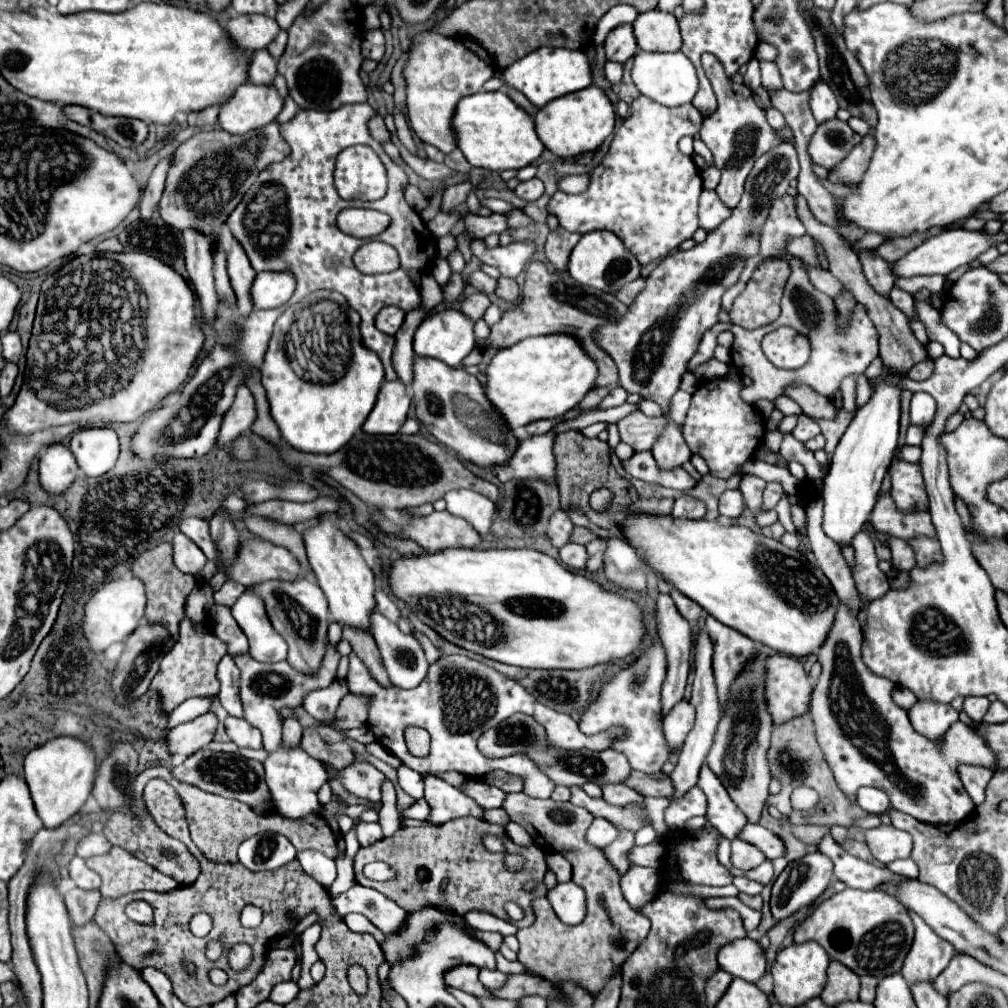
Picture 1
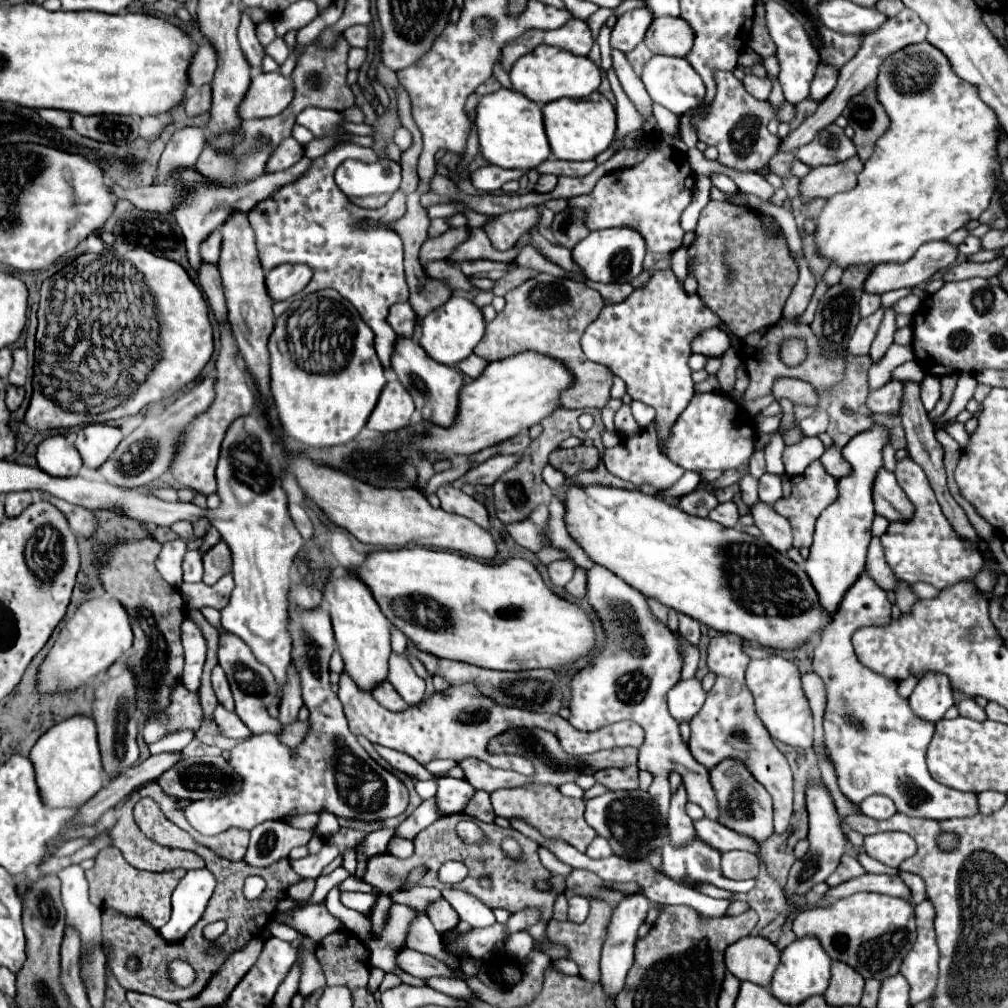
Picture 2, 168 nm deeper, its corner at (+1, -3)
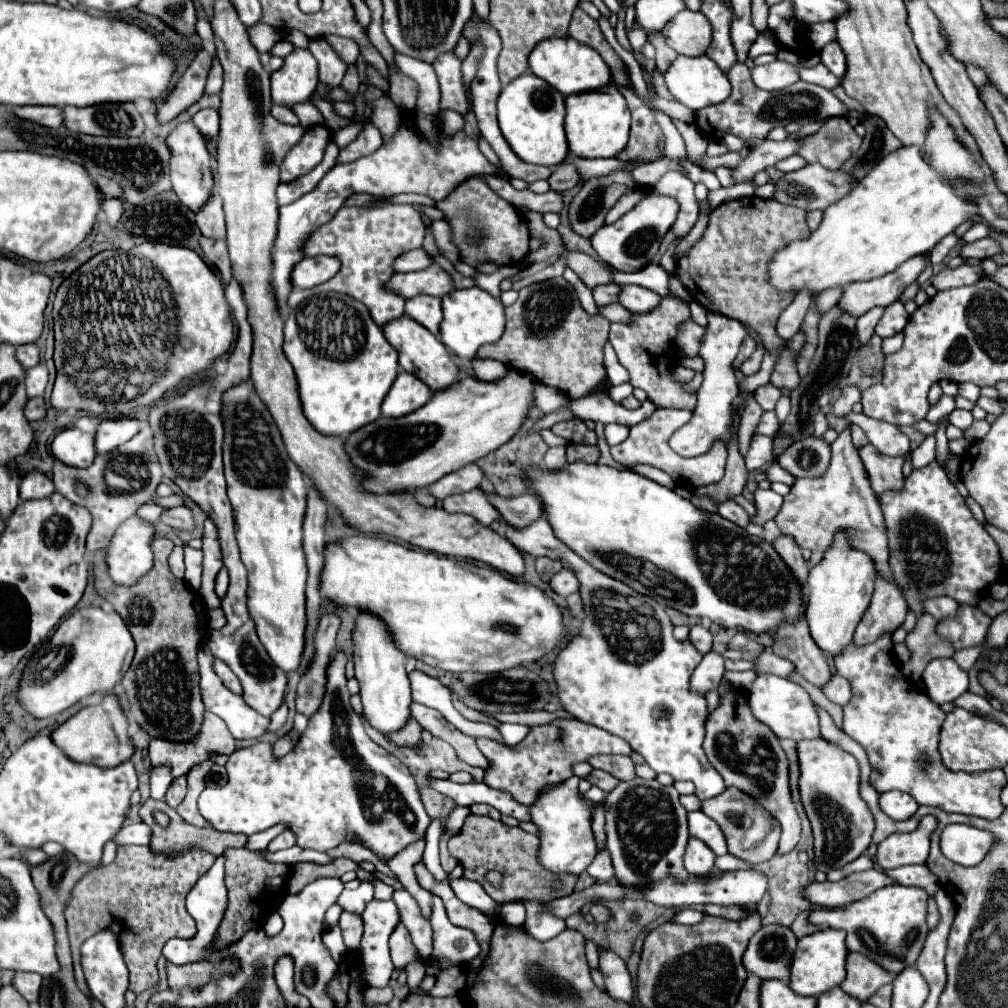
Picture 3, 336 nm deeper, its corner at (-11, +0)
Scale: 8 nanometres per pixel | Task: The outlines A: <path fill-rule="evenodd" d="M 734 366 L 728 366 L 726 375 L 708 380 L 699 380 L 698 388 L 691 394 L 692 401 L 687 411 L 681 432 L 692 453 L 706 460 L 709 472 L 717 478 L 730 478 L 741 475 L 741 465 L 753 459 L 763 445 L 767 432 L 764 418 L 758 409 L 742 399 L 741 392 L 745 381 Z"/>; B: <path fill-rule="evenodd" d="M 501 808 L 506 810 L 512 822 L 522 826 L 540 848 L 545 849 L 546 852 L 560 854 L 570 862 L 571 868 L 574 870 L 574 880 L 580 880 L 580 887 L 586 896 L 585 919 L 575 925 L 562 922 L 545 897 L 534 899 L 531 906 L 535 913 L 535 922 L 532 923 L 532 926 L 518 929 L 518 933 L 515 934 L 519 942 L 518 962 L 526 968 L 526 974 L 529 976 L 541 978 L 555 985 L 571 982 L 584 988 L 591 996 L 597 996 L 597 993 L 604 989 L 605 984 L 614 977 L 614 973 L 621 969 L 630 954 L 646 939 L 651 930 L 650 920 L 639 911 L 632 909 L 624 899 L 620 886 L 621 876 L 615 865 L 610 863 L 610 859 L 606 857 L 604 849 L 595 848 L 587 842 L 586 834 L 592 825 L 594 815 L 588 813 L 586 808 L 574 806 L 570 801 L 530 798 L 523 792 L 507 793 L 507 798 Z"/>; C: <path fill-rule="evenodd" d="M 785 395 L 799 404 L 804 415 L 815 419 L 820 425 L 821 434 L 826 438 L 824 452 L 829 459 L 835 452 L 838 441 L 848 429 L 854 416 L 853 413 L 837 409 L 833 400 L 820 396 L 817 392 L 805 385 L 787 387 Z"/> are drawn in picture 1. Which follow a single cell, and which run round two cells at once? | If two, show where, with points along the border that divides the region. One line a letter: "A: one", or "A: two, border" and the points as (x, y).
A: one
B: one
C: two, border (837, 409), (836, 415), (831, 419), (815, 419)

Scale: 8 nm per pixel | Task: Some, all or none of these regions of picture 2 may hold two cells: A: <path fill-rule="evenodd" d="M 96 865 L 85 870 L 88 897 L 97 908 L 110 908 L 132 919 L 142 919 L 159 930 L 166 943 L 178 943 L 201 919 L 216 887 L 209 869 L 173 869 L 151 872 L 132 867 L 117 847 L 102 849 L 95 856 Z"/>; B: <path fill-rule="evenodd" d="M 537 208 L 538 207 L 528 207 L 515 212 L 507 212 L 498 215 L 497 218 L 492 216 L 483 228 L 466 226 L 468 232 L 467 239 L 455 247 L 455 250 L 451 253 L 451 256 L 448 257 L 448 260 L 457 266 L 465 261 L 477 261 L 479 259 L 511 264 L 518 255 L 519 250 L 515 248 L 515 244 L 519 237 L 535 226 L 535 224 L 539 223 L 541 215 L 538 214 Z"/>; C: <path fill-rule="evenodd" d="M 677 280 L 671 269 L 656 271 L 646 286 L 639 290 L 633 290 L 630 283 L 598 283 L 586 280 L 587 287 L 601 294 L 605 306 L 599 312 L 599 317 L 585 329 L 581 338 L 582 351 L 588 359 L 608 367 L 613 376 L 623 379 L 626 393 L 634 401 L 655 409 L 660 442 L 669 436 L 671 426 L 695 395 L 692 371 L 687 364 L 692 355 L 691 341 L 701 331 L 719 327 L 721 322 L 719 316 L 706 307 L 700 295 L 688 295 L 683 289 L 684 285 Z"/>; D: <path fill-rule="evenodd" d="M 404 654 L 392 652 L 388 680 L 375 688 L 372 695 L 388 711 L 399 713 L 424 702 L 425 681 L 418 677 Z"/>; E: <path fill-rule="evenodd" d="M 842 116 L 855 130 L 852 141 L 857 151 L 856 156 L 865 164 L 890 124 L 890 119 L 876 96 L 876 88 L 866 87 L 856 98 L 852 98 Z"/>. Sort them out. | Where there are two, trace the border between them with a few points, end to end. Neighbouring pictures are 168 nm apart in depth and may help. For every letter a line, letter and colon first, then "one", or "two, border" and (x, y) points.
A: two, border (187, 870), (172, 891), (171, 914), (160, 930)
B: two, border (483, 228), (490, 243), (495, 248), (499, 250), (514, 248)
C: two, border (633, 291), (622, 301), (605, 306)
D: two, border (388, 679), (394, 690), (409, 705)
E: one

